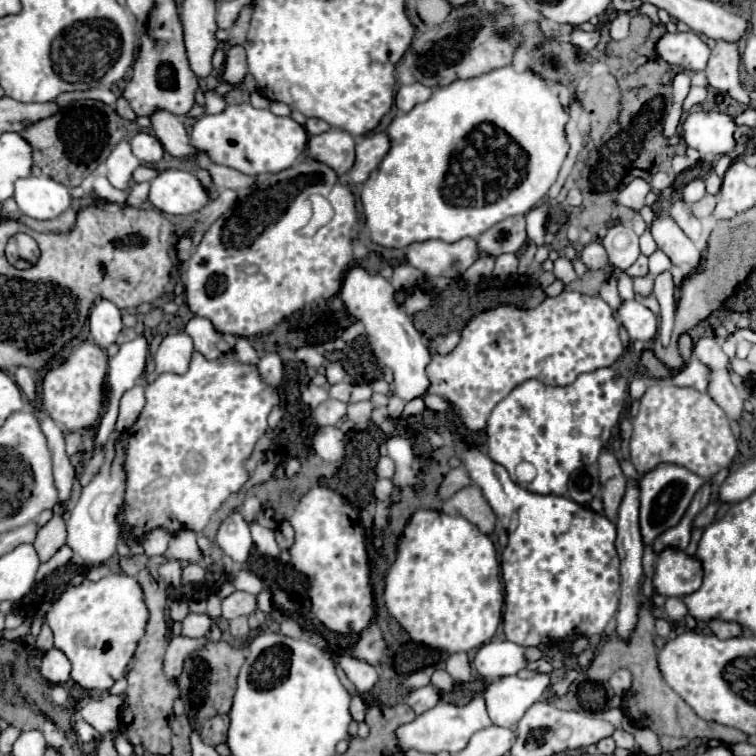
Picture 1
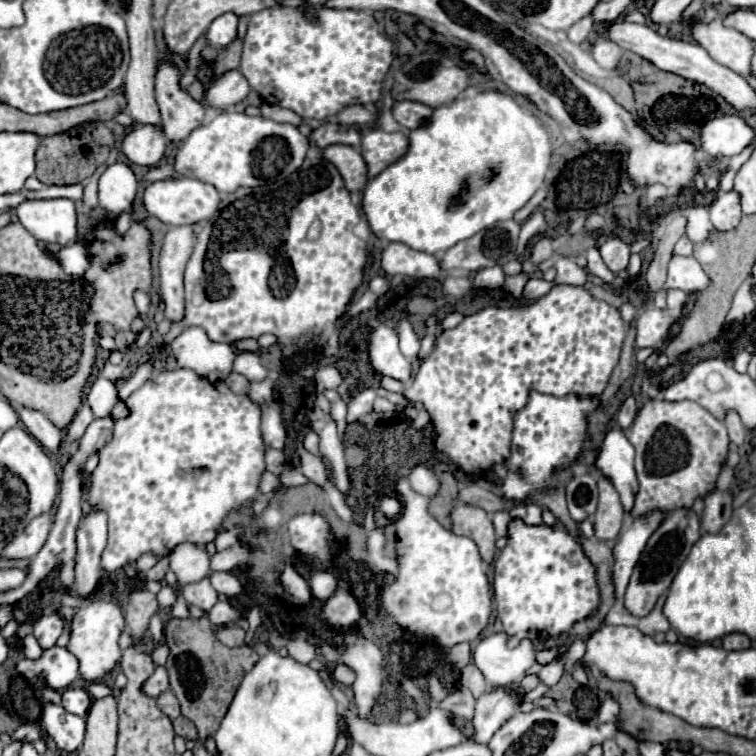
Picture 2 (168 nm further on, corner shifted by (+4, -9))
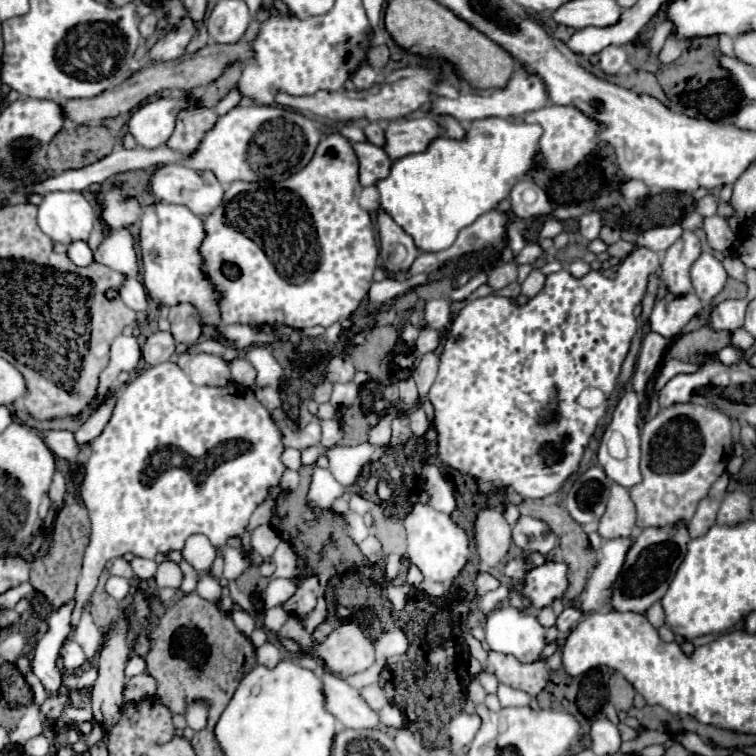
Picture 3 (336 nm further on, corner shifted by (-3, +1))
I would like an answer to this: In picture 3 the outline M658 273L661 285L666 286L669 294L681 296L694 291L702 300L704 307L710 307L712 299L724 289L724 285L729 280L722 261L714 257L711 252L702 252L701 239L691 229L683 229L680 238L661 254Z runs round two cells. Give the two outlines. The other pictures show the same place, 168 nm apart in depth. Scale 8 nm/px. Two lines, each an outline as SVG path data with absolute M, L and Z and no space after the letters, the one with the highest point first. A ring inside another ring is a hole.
M683 229L680 238L661 254L658 273L669 294L681 296L693 291L690 270L701 253L701 239L694 230Z
M702 252L690 270L694 293L700 297L704 307L710 307L712 299L724 289L729 280L722 261L711 252Z

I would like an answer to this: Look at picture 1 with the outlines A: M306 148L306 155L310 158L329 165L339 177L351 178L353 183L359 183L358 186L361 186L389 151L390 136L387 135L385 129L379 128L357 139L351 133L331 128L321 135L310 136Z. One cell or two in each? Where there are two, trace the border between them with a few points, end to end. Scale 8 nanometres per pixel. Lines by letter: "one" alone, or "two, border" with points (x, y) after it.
A: two, border (357, 139), (355, 142), (354, 162), (346, 174), (347, 176)

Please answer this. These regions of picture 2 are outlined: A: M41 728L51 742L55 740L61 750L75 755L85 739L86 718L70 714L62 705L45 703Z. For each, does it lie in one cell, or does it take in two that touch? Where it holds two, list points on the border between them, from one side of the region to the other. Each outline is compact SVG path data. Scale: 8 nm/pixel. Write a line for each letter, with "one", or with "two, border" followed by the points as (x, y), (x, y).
A: one

